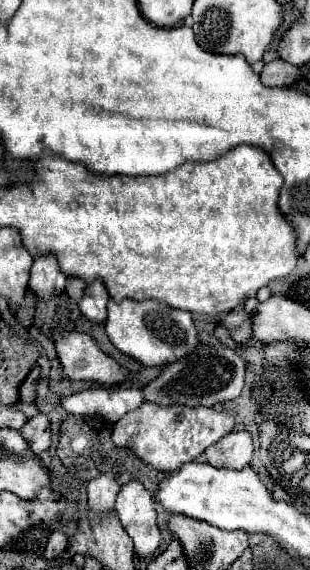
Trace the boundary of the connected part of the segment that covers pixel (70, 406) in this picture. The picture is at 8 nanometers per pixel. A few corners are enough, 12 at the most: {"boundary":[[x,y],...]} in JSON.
{"boundary":[[85,389],[61,399],[71,415],[117,423],[141,389]]}

